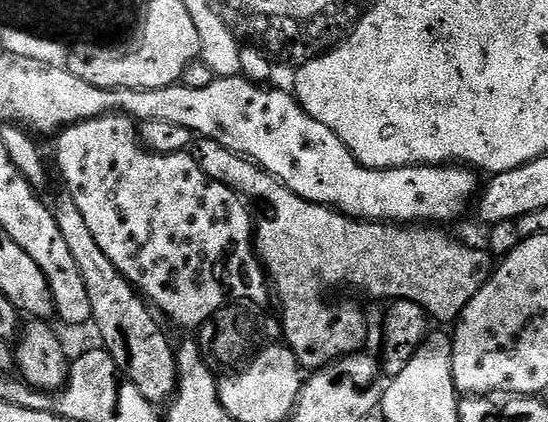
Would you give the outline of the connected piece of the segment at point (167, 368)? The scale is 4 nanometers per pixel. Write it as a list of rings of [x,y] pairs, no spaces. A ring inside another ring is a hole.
[[[66,191],[60,193],[55,205],[53,201],[57,227],[61,227],[61,236],[65,238],[69,251],[73,251],[77,267],[81,267],[81,279],[85,279],[85,288],[89,290],[91,321],[99,328],[102,348],[113,355],[117,367],[134,383],[137,391],[145,395],[145,399],[156,403],[170,402],[179,384],[179,368],[175,362],[176,346],[171,346],[166,331],[159,326],[160,318],[153,312],[152,306],[127,277],[121,275],[117,267],[113,267],[109,255],[101,251],[101,246],[97,244],[97,239],[93,239],[81,211],[77,211],[77,203],[73,203],[71,194]]]

